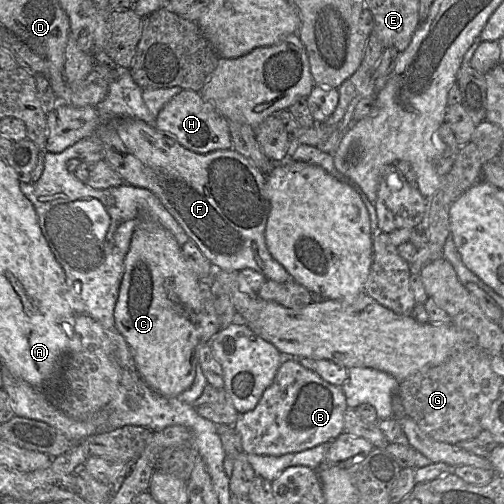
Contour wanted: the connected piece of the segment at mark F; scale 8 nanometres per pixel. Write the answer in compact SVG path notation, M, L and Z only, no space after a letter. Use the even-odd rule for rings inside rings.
M133 118L104 126L100 137L105 145L104 160L124 180L123 184L154 193L210 261L212 272L250 268L268 280L293 280L266 246L265 228L269 217L267 179L245 156L234 149L206 154L193 152L170 134Z

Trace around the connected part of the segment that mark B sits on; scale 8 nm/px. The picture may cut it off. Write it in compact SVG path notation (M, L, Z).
M297 359L281 363L272 384L264 391L257 406L240 414L233 424L246 453L279 456L300 452L336 439L344 430L347 401L341 386L328 383L317 373L304 367Z

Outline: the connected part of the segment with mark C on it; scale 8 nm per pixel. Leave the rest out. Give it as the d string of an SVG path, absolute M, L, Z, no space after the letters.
M142 220L125 256L114 321L142 379L166 397L178 397L195 379L201 312L198 281L174 236L157 222Z

